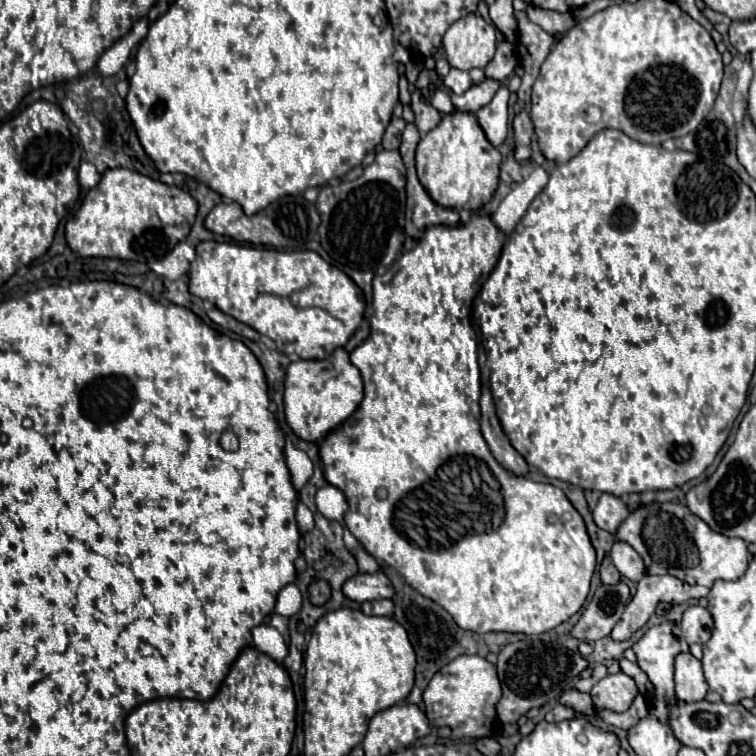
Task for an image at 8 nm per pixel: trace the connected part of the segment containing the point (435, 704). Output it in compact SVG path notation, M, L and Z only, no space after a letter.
M461 655L447 663L447 667L441 667L423 693L429 723L435 727L451 727L453 739L497 735L501 729L501 723L495 715L495 703L499 697L501 683L497 679L497 669L493 663L479 655Z

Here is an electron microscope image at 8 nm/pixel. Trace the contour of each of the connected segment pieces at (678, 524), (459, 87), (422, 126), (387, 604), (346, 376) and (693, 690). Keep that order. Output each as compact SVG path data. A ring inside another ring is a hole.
M681 503L639 505L619 525L613 541L629 543L643 559L649 575L673 575L691 585L711 587L715 581L739 579L749 563L749 551L743 539L719 535Z
M451 69L449 75L443 79L443 83L457 95L461 95L463 91L467 91L473 85L473 79L469 75L469 71L459 71L459 69Z
M413 99L411 109L415 113L415 125L417 125L421 135L431 131L441 121L441 113L433 105L429 105L429 103L421 103L421 101Z
M377 599L377 601L365 601L361 605L361 611L365 615L385 615L393 617L393 603L391 599Z
M335 349L325 359L299 359L287 367L283 407L293 433L305 441L323 441L331 431L341 427L363 401L363 379L351 365L345 349Z
M689 651L675 655L675 695L679 701L701 701L707 693L701 661Z

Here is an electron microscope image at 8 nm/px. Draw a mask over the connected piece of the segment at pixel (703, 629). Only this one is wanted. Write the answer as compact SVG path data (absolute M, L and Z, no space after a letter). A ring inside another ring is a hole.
M691 605L683 613L681 631L683 631L683 637L687 639L689 645L707 643L707 639L711 639L711 633L713 633L711 613L707 609L703 609L701 605Z

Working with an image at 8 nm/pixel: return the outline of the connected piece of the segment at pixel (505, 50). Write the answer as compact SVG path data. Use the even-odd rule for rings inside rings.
M503 39L503 41L497 43L495 57L485 67L485 75L491 77L491 79L497 79L497 81L505 81L513 73L515 65L517 65L517 57L515 57L513 43L507 41L507 39Z

